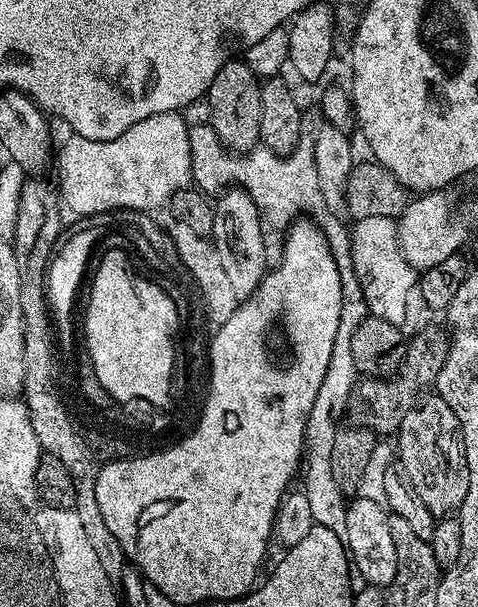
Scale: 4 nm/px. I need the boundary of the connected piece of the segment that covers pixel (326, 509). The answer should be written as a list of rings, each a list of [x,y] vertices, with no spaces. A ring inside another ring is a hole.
[[[340,339],[334,344],[328,371],[324,375],[324,381],[320,383],[320,389],[306,420],[306,443],[304,464],[300,469],[300,479],[302,477],[300,489],[308,495],[308,504],[314,523],[320,527],[328,527],[328,531],[334,532],[336,539],[342,542],[348,539],[348,519],[346,518],[348,501],[340,491],[340,487],[336,487],[336,479],[332,479],[332,443],[336,443],[336,435],[340,428],[339,422],[337,423],[338,413],[344,412],[345,409],[347,411],[355,386],[356,370],[350,354],[350,342]]]

